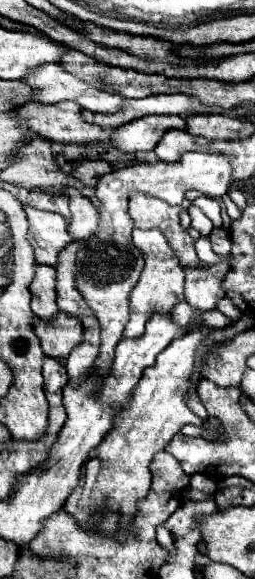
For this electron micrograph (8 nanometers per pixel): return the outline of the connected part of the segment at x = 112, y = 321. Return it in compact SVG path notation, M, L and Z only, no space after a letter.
M187 152L183 154L181 162L155 162L155 164L135 164L123 170L113 170L107 176L101 176L95 186L95 198L99 202L99 220L97 236L85 240L85 244L77 252L77 290L85 296L89 308L97 316L101 324L101 348L95 360L101 372L109 368L109 360L113 360L113 348L123 338L125 324L129 320L129 292L135 288L141 268L145 266L141 252L133 248L131 230L133 220L129 216L129 196L133 192L149 194L155 198L163 198L169 204L181 204L185 192L199 190L205 196L223 196L229 182L231 166L225 156L217 154L201 154L201 152Z

